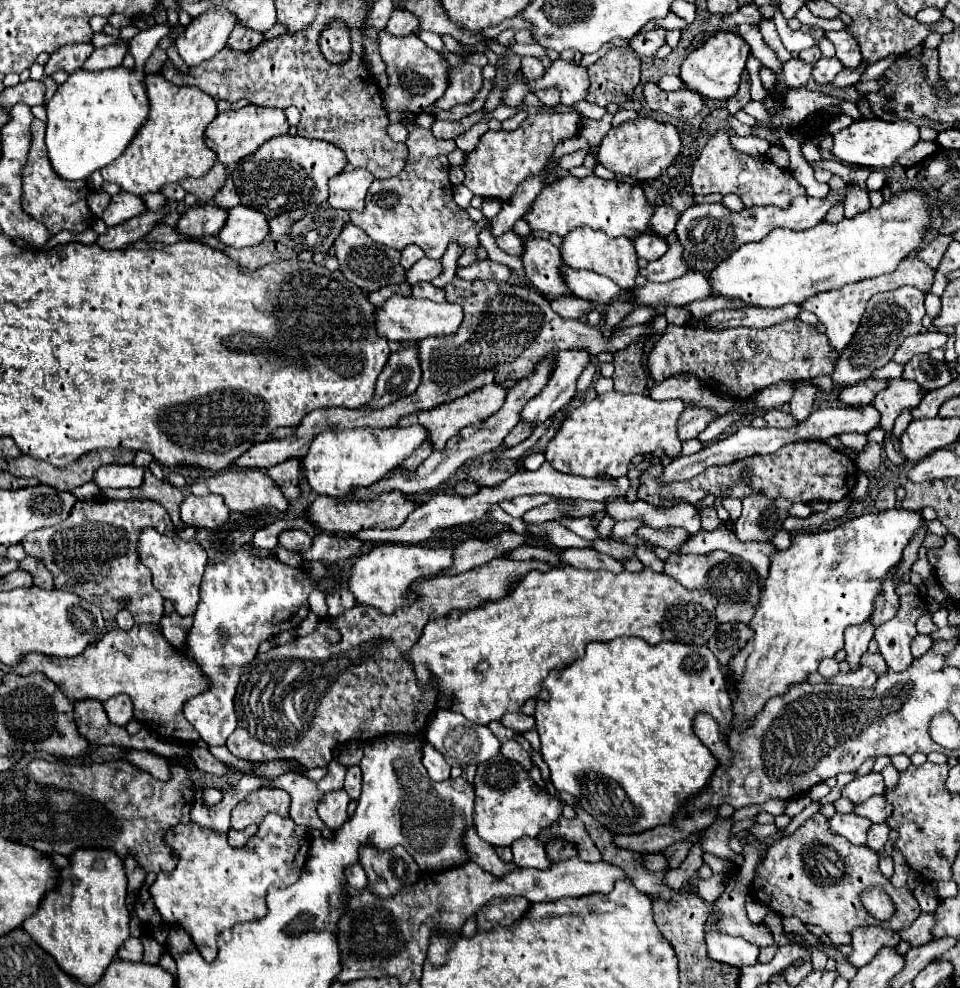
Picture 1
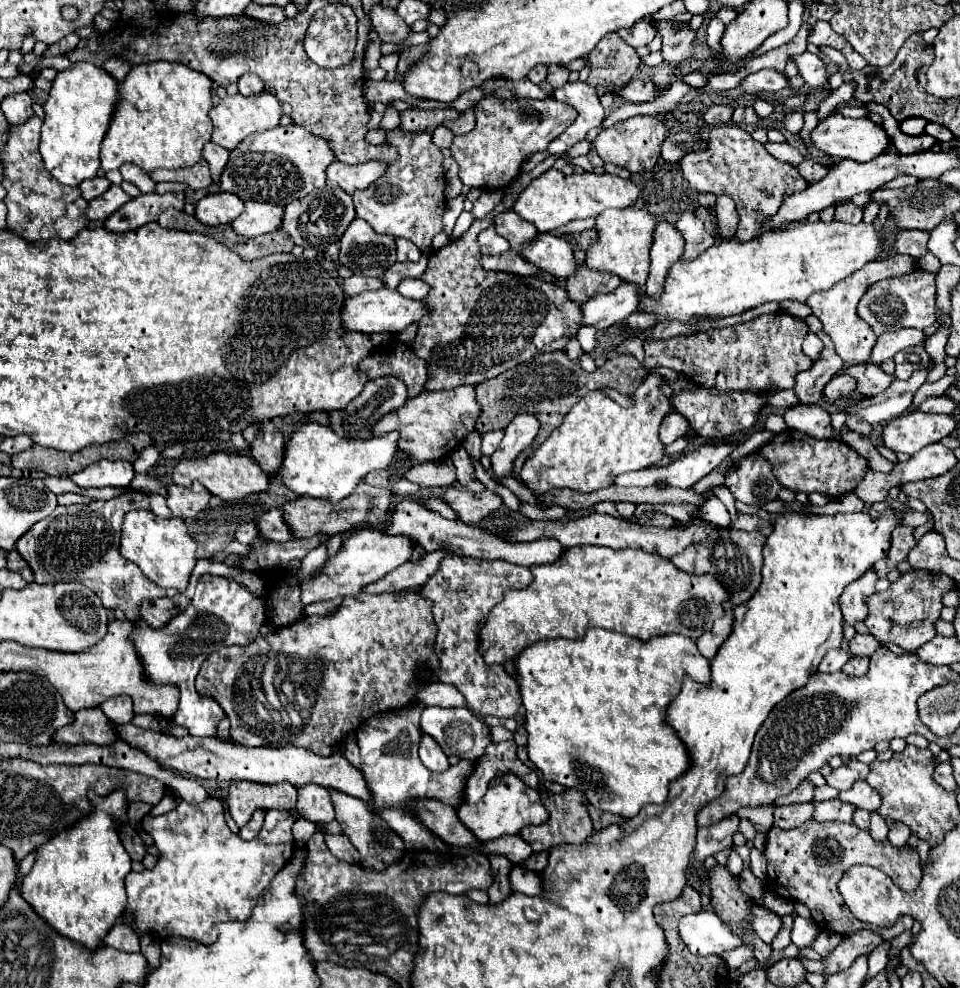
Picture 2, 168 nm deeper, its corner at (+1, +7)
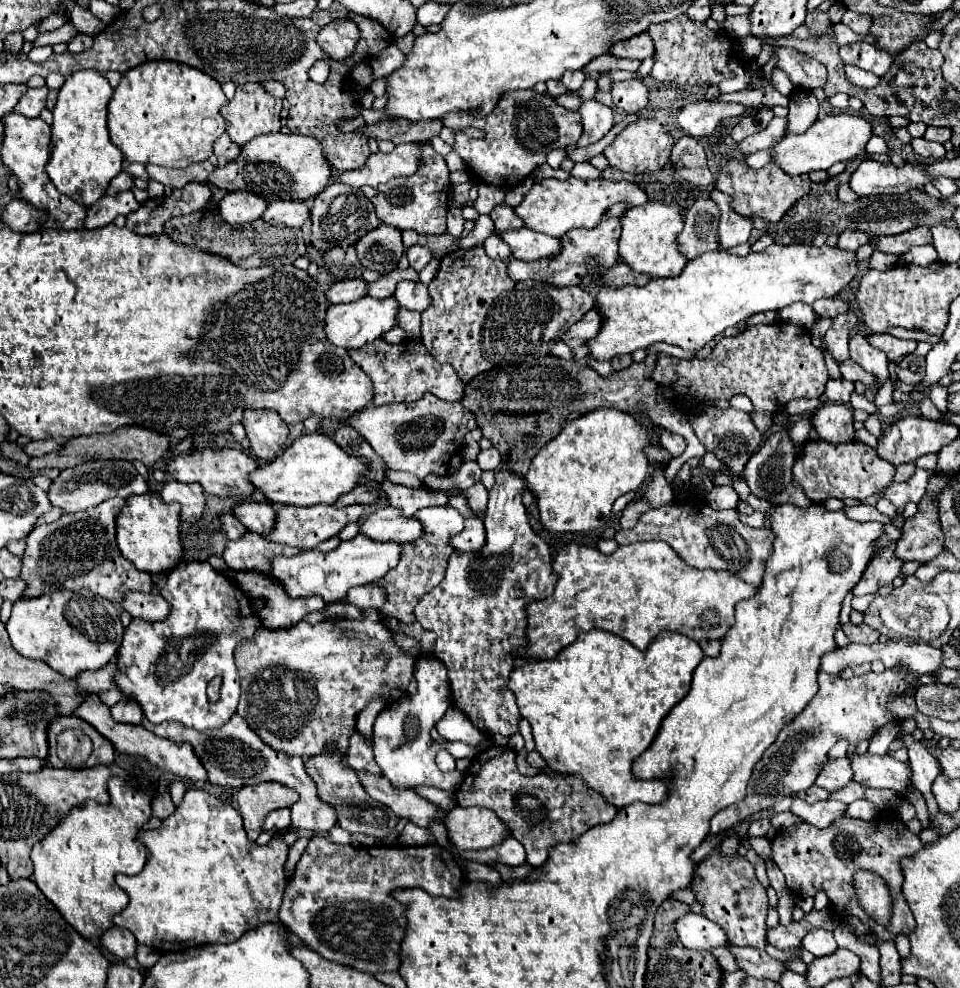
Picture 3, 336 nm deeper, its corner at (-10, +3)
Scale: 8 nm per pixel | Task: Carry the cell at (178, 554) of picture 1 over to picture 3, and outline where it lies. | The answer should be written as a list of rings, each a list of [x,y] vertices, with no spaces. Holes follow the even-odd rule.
[[[135,495],[127,499],[121,515],[117,517],[117,545],[127,561],[131,561],[139,571],[151,575],[169,573],[179,563],[183,563],[183,543],[181,543],[181,505],[161,503],[149,495]]]

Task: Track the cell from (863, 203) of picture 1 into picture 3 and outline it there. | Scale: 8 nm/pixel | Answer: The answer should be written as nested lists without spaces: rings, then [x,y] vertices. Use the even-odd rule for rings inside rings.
[[[845,229],[839,237],[839,247],[841,249],[851,249],[851,251],[857,251],[861,245],[865,245],[869,241],[869,233],[863,233],[859,229]]]

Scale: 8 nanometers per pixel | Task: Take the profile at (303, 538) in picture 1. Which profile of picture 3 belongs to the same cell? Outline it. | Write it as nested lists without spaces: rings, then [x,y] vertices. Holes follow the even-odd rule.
[[[245,501],[235,507],[233,511],[237,519],[249,529],[259,535],[267,535],[275,527],[275,509],[269,503],[255,503],[255,501]]]

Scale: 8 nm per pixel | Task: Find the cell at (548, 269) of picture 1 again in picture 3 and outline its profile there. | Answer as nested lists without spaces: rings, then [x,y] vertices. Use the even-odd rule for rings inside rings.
[[[507,205],[495,207],[491,211],[491,219],[493,219],[497,231],[513,231],[513,229],[521,229],[523,227],[521,217],[517,217],[517,213]]]

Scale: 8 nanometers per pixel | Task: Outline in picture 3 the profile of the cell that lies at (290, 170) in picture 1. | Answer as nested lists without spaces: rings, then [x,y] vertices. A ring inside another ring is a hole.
[[[271,133],[251,139],[241,147],[241,155],[225,167],[217,167],[217,173],[211,173],[209,183],[223,191],[247,189],[267,203],[277,199],[289,201],[307,201],[317,197],[331,183],[331,165],[323,155],[323,147],[315,137],[293,135],[293,133]]]

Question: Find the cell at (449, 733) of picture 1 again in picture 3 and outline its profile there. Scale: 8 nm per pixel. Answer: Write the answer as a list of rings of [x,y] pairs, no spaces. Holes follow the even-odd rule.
[[[455,707],[447,709],[447,713],[435,725],[435,729],[443,739],[461,741],[467,743],[469,747],[485,747],[489,743],[489,737],[481,729],[477,729],[461,709]]]

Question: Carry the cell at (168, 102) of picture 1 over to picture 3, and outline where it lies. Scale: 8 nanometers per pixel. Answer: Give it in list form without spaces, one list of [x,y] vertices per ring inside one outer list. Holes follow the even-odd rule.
[[[147,61],[147,65],[127,71],[111,99],[109,135],[111,143],[121,149],[127,163],[153,163],[161,167],[185,169],[193,163],[207,161],[213,155],[213,143],[225,133],[225,121],[219,111],[227,99],[221,91],[221,83],[207,77],[207,73],[199,73],[199,69],[175,65],[175,61]]]

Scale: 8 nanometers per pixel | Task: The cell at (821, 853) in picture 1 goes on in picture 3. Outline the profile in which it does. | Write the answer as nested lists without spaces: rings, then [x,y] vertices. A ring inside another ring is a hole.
[[[889,815],[887,819],[877,821],[855,821],[853,817],[839,817],[839,821],[833,821],[827,829],[817,829],[809,823],[793,825],[787,829],[781,829],[775,839],[771,841],[771,859],[773,863],[783,871],[787,887],[797,895],[817,895],[819,891],[825,891],[831,909],[837,917],[859,917],[863,925],[871,929],[875,937],[881,941],[895,941],[899,935],[909,937],[915,931],[915,919],[903,897],[899,895],[903,885],[903,871],[901,871],[901,859],[913,857],[917,851],[921,851],[925,845],[923,841],[913,835],[903,821],[899,821],[895,815]],[[855,869],[869,869],[879,873],[891,891],[895,891],[895,905],[893,905],[893,921],[885,929],[877,925],[855,901],[855,891],[851,883],[851,875]]]

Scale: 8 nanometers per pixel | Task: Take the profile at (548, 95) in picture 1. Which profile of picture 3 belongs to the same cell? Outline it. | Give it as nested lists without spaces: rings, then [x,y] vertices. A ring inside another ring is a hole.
[[[579,71],[579,73],[565,73],[563,77],[561,77],[561,81],[563,81],[563,85],[569,89],[569,91],[577,91],[581,85],[583,85],[583,81],[585,81],[585,75]]]

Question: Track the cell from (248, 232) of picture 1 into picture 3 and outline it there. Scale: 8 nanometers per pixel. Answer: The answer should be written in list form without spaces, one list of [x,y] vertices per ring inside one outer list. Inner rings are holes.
[[[273,201],[273,203],[269,203],[269,207],[261,215],[261,219],[271,225],[283,223],[287,227],[301,227],[309,219],[309,205],[305,201]]]

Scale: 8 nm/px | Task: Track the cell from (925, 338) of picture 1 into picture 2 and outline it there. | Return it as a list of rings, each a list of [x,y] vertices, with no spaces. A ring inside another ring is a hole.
[[[900,329],[900,331],[882,333],[872,351],[872,363],[882,363],[886,359],[892,359],[898,351],[910,345],[920,345],[922,341],[924,341],[924,331],[918,329]]]

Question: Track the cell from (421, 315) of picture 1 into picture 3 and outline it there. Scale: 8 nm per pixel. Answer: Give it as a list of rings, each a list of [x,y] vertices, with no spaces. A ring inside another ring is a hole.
[[[361,297],[359,301],[353,303],[339,303],[339,305],[329,305],[327,311],[327,339],[333,345],[341,345],[345,349],[361,349],[363,345],[379,339],[393,327],[397,327],[397,313],[399,313],[399,303],[395,297],[387,299],[375,299],[375,297]]]

